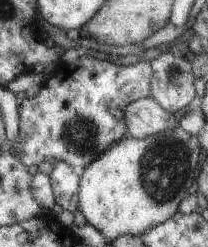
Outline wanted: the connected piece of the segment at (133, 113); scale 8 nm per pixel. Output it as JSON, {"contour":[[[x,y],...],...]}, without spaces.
{"contour":[[[152,97],[129,104],[125,115],[129,124],[129,135],[137,139],[146,139],[160,131],[178,127],[178,117],[165,111]]]}

